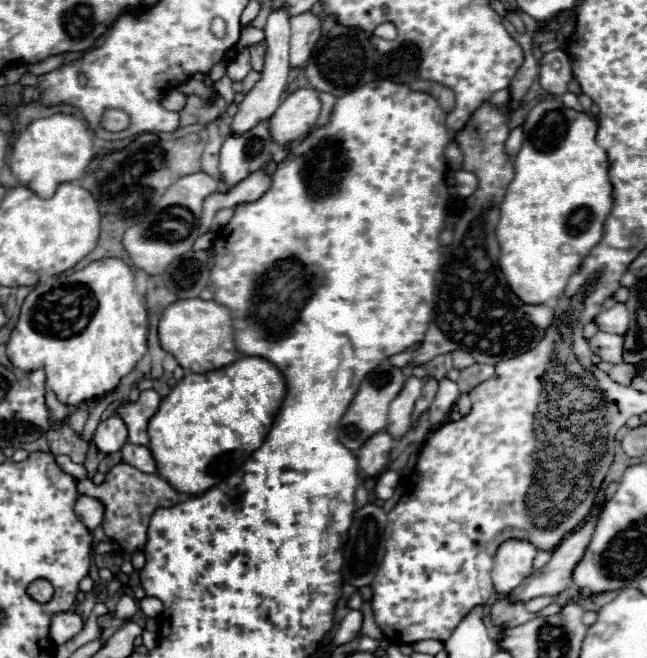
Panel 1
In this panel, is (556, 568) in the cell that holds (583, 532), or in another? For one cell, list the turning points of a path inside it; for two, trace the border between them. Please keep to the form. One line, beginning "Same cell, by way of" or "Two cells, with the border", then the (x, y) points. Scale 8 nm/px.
Same cell, by way of (564, 550)

